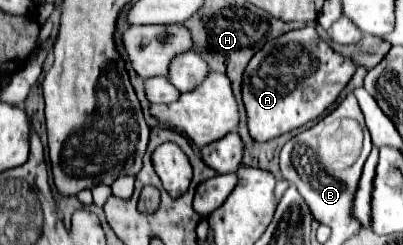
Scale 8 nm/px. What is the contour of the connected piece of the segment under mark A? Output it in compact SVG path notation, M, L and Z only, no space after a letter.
M312 25L288 31L276 41L262 45L242 75L242 103L246 109L248 133L254 141L270 141L318 119L340 95L356 65L334 53L318 39Z

